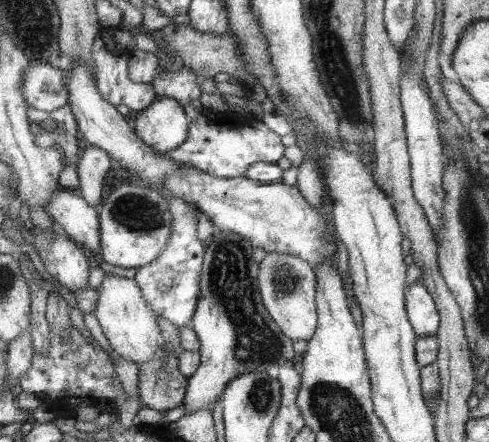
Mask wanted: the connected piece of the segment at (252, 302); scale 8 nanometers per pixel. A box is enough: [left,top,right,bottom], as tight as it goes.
[183,229,297,415]

